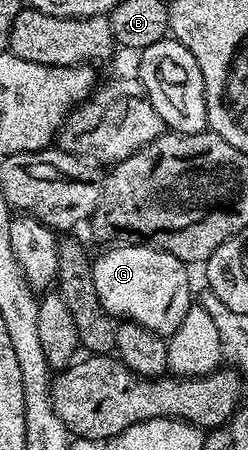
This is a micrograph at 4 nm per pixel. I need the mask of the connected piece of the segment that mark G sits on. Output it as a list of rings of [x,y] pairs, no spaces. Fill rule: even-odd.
[[[121,244],[98,255],[92,262],[94,290],[100,305],[113,318],[123,318],[142,325],[160,337],[167,338],[182,326],[182,318],[194,307],[189,265],[174,254],[152,248],[149,244]]]

